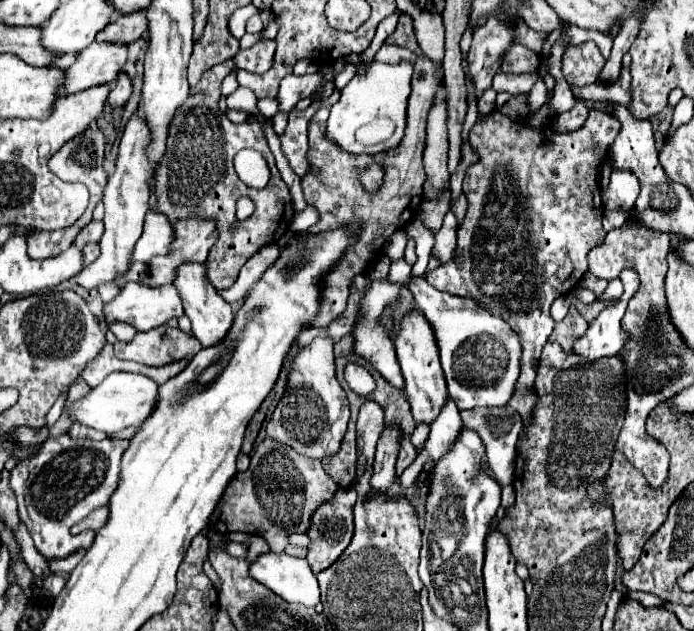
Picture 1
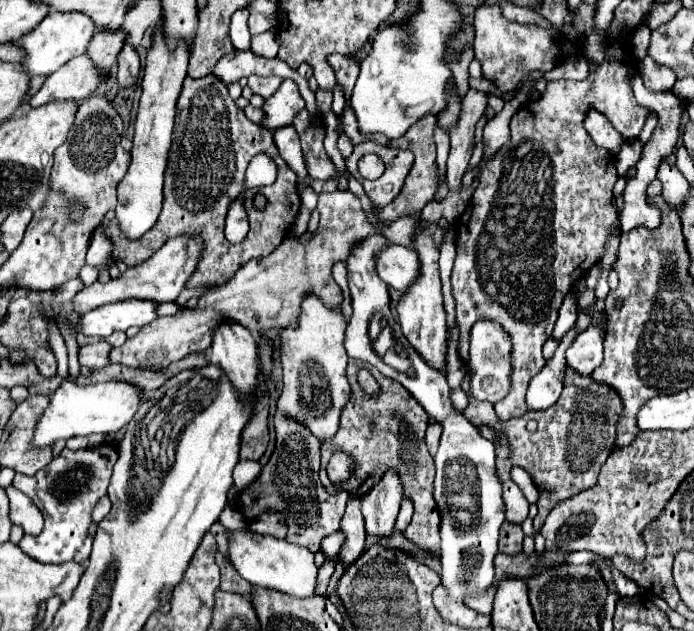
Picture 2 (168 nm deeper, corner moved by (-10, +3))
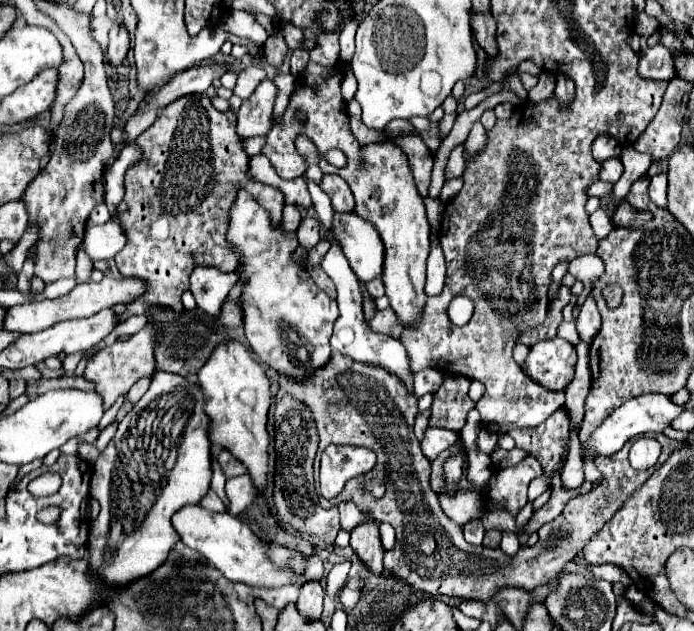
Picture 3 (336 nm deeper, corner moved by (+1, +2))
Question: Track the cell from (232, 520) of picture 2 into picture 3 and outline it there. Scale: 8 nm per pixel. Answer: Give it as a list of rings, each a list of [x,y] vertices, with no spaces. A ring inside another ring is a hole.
[[[209,491],[209,493],[207,493],[205,501],[201,501],[201,507],[205,507],[207,511],[213,511],[213,513],[225,513],[225,511],[227,511],[227,509],[225,509],[225,505],[221,503],[221,499],[219,499],[213,491]]]

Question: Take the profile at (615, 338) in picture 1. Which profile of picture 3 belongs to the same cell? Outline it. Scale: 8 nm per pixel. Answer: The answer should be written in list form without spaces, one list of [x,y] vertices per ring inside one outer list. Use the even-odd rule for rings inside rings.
[[[555,337],[533,345],[523,369],[543,387],[559,391],[565,389],[567,383],[573,379],[575,363],[575,347],[569,341]]]

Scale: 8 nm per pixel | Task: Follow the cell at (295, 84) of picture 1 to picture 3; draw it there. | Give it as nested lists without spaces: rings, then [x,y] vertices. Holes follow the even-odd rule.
[[[265,79],[249,99],[243,101],[237,111],[237,133],[247,139],[255,135],[267,135],[273,127],[273,105],[277,99],[277,87],[271,79]]]

